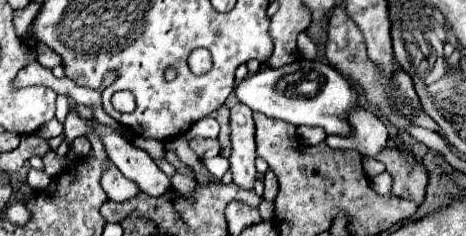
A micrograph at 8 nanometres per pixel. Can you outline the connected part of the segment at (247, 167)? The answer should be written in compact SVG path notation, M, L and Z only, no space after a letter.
M235 104L231 108L229 116L229 128L231 128L231 174L233 182L239 188L251 190L257 180L255 170L255 124L253 124L253 112L245 108L245 104Z

